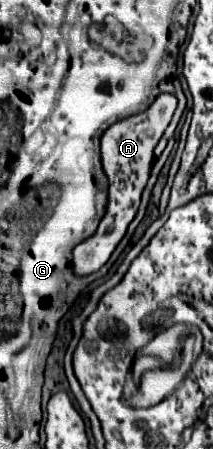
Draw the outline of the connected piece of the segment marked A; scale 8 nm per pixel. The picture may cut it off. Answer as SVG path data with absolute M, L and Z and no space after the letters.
M160 94L158 100L146 112L140 112L140 114L130 116L122 122L116 122L104 132L104 136L102 136L102 166L104 166L104 172L110 182L108 210L98 226L98 232L74 248L72 264L74 264L76 274L80 274L80 276L92 274L100 266L104 266L108 262L110 254L114 252L114 248L118 246L118 242L122 240L122 236L126 234L128 224L134 220L134 216L138 212L142 190L144 190L144 186L150 178L150 172L152 172L154 148L160 142L164 130L168 128L174 110L176 110L176 96Z

